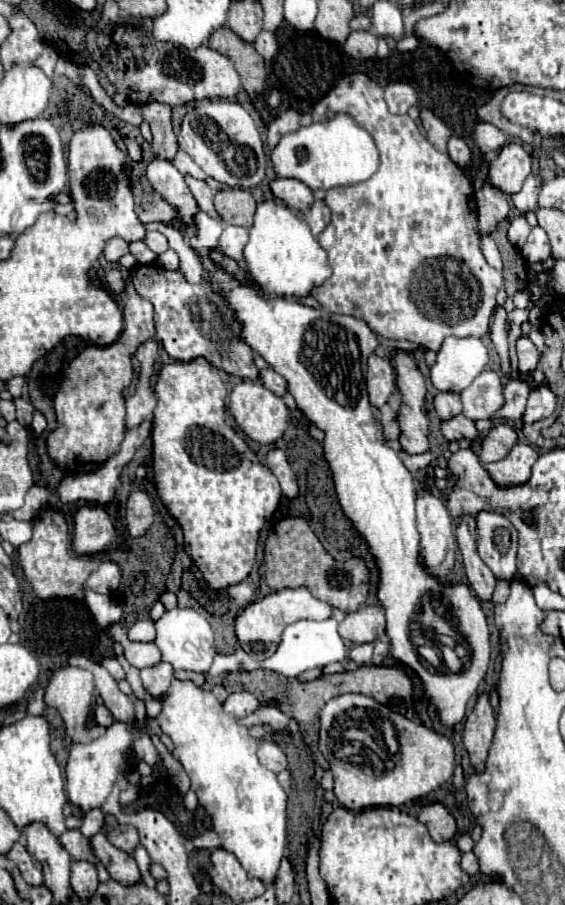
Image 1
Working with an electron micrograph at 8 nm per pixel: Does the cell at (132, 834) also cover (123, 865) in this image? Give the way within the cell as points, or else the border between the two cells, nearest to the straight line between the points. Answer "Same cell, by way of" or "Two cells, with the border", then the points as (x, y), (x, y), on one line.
Two cells, with the border (105, 831), (108, 841), (110, 841), (110, 843), (114, 845), (114, 847), (118, 847), (118, 849), (121, 849), (123, 852), (132, 855)

